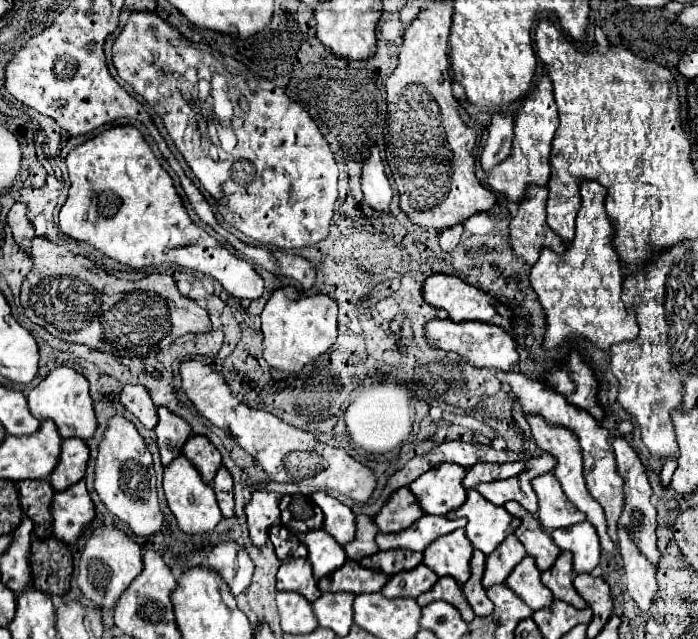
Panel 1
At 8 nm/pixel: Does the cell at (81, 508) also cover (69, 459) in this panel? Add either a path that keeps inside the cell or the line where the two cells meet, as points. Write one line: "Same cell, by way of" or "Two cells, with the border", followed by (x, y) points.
Two cells, with the border (55, 491), (65, 490), (66, 488), (69, 488), (71, 485), (76, 484), (76, 482), (79, 482), (80, 480), (84, 479)

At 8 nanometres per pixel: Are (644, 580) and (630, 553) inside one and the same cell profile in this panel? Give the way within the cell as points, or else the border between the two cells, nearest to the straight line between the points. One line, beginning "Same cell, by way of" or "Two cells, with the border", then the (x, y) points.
Same cell, by way of (636, 567)

